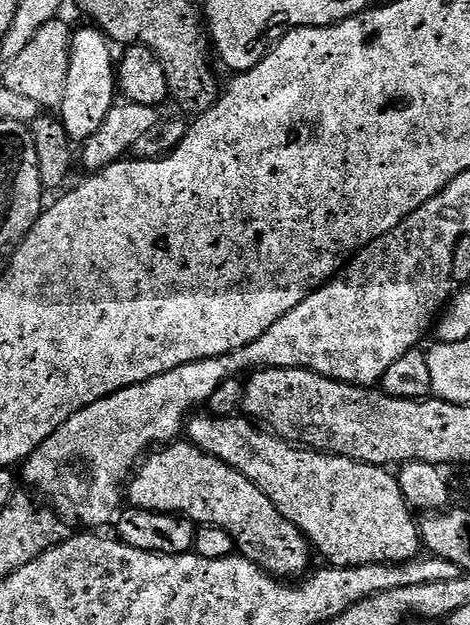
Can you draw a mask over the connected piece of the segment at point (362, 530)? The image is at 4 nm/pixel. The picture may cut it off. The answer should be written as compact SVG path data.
M193 415L187 421L187 440L207 455L219 459L247 478L287 519L305 536L314 550L321 552L322 562L335 569L363 567L383 563L402 565L404 561L418 560L423 544L418 518L403 499L396 476L388 468L359 463L355 459L336 457L334 453L318 453L316 449L298 447L282 437L274 437L244 415L214 417Z

